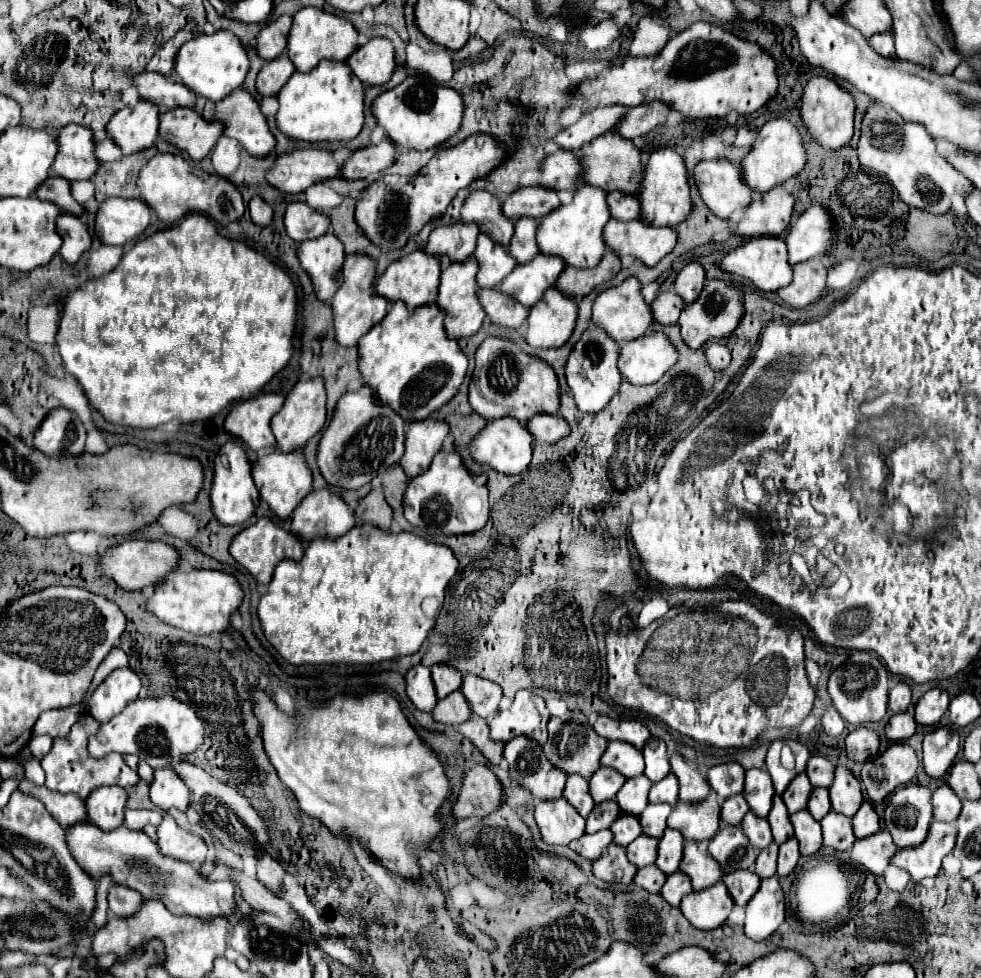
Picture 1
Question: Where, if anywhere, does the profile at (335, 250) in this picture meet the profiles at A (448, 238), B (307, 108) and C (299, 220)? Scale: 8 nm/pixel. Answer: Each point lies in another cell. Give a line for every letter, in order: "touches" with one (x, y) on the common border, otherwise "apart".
A: apart
B: apart
C: touches (313, 238)

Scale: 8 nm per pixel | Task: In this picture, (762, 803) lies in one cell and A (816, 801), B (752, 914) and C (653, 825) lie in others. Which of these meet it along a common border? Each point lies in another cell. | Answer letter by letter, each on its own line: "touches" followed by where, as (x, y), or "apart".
A: apart
B: apart
C: apart

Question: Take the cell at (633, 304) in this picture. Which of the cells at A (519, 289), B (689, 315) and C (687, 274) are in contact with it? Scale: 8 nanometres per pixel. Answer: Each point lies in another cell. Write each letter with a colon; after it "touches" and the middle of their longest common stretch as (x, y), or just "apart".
A: apart
B: apart
C: apart

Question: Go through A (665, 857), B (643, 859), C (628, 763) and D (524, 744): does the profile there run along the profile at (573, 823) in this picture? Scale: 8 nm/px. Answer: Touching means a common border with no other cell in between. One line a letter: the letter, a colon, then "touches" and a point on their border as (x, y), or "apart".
A: apart
B: apart
C: apart
D: touches (548, 800)

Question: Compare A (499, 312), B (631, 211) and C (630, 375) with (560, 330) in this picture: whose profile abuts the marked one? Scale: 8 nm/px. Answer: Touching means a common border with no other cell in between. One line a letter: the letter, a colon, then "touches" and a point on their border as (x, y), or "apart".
A: touches (525, 317)
B: apart
C: apart

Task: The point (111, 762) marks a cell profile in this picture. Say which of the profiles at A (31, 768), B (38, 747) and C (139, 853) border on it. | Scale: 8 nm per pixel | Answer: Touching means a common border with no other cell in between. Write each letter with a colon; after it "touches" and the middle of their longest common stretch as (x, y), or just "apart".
A: touches (44, 772)
B: touches (49, 749)
C: apart

